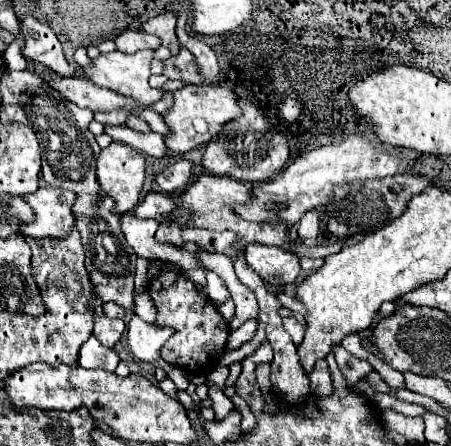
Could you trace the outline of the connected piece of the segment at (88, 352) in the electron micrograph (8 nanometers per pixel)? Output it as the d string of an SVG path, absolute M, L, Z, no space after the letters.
M94 335L82 345L82 351L78 355L78 365L86 369L104 369L104 371L114 371L118 367L118 355L114 349L104 347Z

